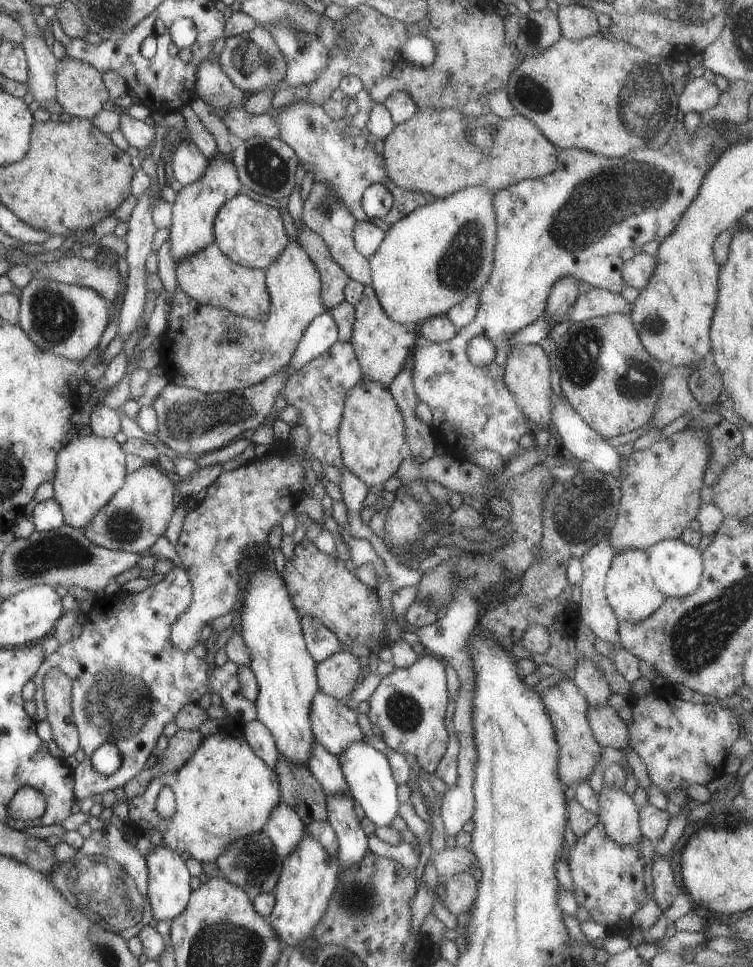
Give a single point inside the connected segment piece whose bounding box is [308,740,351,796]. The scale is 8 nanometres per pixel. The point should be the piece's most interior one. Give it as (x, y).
(326, 768)

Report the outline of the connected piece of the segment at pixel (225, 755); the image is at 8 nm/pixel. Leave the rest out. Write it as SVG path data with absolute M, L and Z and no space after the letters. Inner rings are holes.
M220 730L216 734L206 737L180 770L153 776L146 790L140 796L128 799L127 805L130 806L129 820L132 820L132 826L136 826L140 830L160 832L164 846L168 846L185 861L188 858L195 858L202 863L214 862L218 856L226 852L226 848L234 840L259 834L263 830L268 816L272 814L272 810L281 802L280 796L277 772L254 754L244 738L229 736ZM164 786L170 786L175 794L176 812L170 818L162 818L156 812L155 807L160 789Z

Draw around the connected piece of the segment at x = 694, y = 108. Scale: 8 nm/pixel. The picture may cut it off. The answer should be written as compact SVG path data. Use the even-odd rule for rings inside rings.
M690 78L678 93L678 108L686 112L706 112L718 104L721 92L716 84L710 84L706 78Z

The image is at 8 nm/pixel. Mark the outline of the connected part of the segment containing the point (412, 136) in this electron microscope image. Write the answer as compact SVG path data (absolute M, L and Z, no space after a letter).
M419 109L410 120L394 126L384 141L384 164L388 176L397 187L425 192L437 198L450 196L462 188L484 186L496 192L524 179L540 178L554 172L559 149L540 132L531 120L520 113L503 119L494 113L466 116L452 109Z

